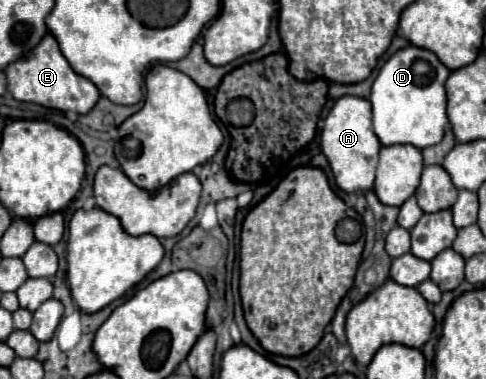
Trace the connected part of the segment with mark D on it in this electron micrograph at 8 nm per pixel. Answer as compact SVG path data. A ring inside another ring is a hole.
M407 45L399 49L377 73L371 87L371 105L373 105L373 131L379 137L381 145L415 145L425 149L437 145L443 139L447 127L445 113L445 81L449 69L437 59L435 53Z

